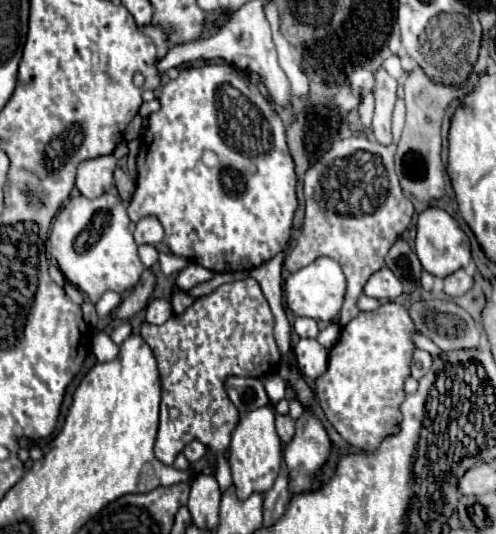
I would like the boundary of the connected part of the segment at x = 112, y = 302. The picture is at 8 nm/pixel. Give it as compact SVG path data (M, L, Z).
M108 290L106 294L102 294L102 298L96 302L96 312L98 312L98 316L100 316L100 318L110 316L110 314L118 308L120 300L122 300L120 294L114 292L114 290Z

